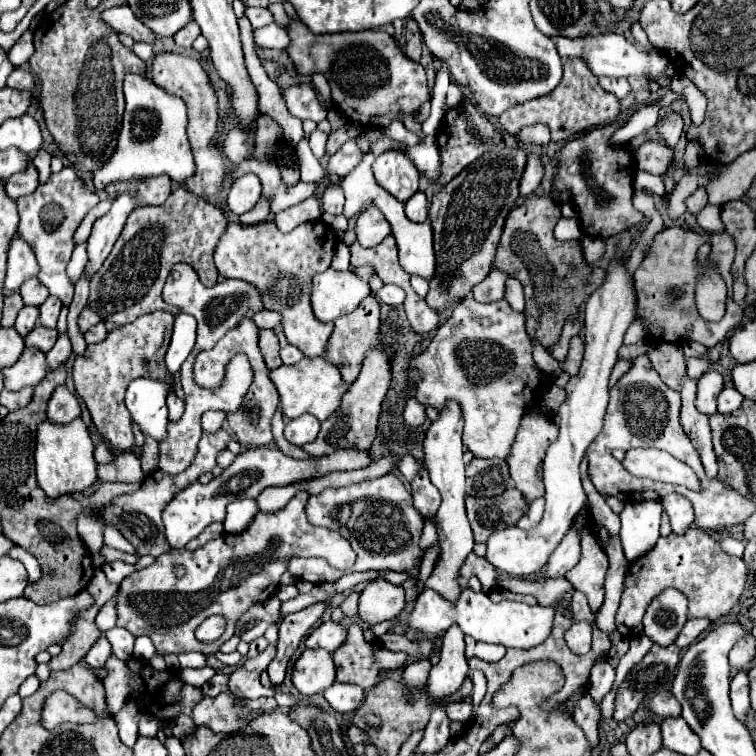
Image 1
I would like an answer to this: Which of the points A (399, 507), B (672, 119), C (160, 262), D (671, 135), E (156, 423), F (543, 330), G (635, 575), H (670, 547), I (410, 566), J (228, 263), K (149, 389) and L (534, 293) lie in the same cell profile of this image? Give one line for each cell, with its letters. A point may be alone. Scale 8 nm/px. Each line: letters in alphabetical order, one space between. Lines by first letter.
A I
B D
C
E K
F L
G H
J

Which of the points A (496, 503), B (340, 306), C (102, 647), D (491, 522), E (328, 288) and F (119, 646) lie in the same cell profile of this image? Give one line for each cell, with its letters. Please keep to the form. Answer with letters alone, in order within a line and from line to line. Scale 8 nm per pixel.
A D
B E
C
F

